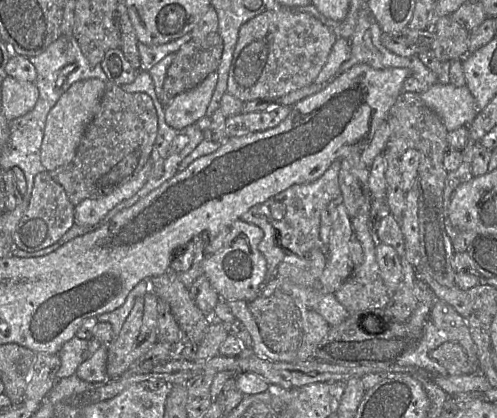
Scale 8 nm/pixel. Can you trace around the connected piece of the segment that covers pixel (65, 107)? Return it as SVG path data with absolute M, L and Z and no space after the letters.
M95 78L75 82L50 110L46 119L40 154L41 164L46 171L54 171L73 160L87 126L98 110L105 89L106 83Z

